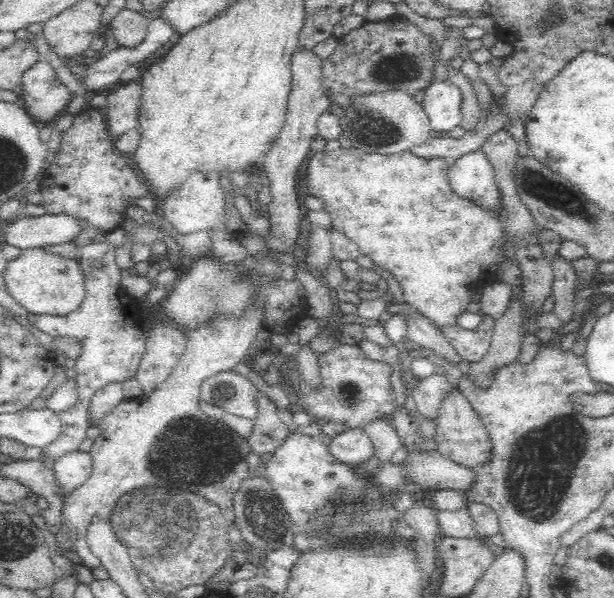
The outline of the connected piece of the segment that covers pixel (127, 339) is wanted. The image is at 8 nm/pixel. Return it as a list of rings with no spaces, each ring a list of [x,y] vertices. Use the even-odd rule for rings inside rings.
[[[90,242],[81,247],[79,255],[75,258],[79,270],[83,275],[86,293],[83,302],[73,312],[65,316],[48,314],[27,314],[27,320],[37,326],[44,334],[50,336],[73,337],[80,344],[81,352],[74,365],[73,378],[78,390],[78,400],[73,407],[58,413],[62,422],[61,432],[53,442],[42,448],[39,460],[53,463],[66,452],[78,449],[86,437],[88,426],[88,408],[92,397],[97,390],[109,384],[123,384],[135,378],[138,366],[146,351],[146,338],[141,327],[142,318],[139,317],[137,301],[123,288],[123,270],[117,266],[115,260],[116,249],[104,242]],[[101,263],[103,268],[94,266]]]

